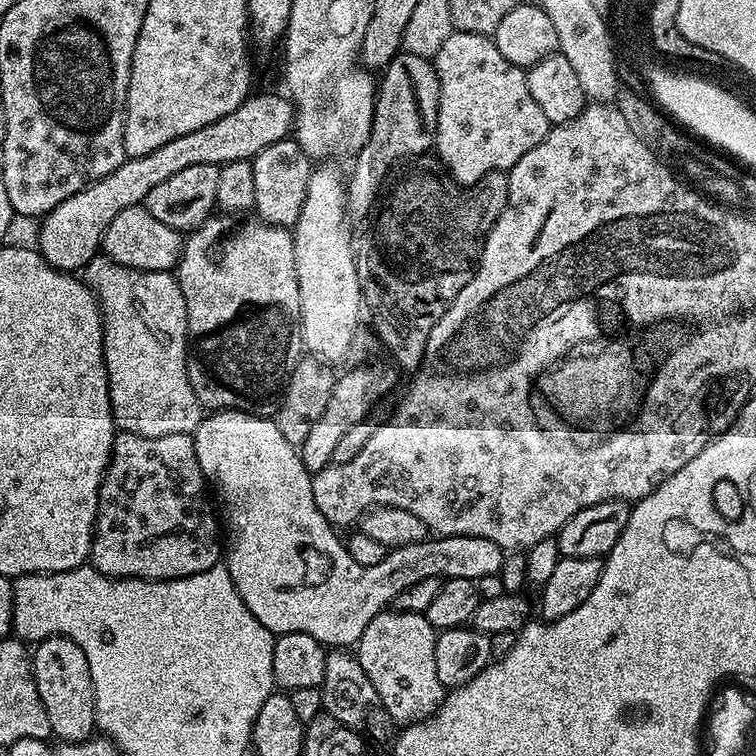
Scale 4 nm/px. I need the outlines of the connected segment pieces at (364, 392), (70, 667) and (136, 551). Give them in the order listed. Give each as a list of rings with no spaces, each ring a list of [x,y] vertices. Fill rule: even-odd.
[[[372,364],[369,368],[352,368],[345,376],[337,375],[330,402],[326,402],[326,410],[322,410],[322,418],[314,422],[306,442],[298,446],[300,457],[308,472],[315,474],[333,463],[335,456],[332,455],[339,450],[340,443],[347,438],[348,432],[354,431],[367,418],[372,404],[378,403],[380,396],[386,395],[395,386],[397,373],[391,367],[388,368]]]
[[[51,636],[39,641],[31,653],[32,677],[38,686],[42,706],[46,706],[46,718],[50,718],[52,736],[60,742],[78,744],[89,739],[97,731],[94,682],[90,662],[78,646],[65,636]]]
[[[120,432],[100,487],[91,567],[97,568],[104,576],[141,580],[177,580],[210,570],[222,560],[222,528],[214,508],[212,513],[208,505],[208,496],[210,500],[210,488],[198,466],[198,454],[191,435],[166,434],[166,438],[142,438],[138,434]]]

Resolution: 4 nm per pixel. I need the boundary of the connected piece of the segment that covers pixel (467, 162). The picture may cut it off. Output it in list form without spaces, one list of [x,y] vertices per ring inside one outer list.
[[[453,30],[450,38],[442,42],[442,50],[438,50],[434,63],[440,83],[434,152],[440,155],[439,163],[457,184],[477,184],[486,174],[513,168],[518,158],[526,154],[526,150],[534,150],[534,146],[546,138],[550,125],[546,114],[542,114],[542,109],[538,107],[538,102],[534,102],[530,86],[526,86],[525,69],[502,58],[502,50],[498,50],[492,36]]]

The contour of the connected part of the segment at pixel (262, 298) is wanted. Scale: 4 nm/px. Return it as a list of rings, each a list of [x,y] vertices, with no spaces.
[[[213,214],[209,216],[208,219],[200,225],[200,227],[194,228],[191,232],[187,233],[186,239],[183,241],[180,249],[180,259],[174,269],[174,275],[177,282],[180,283],[182,298],[186,298],[186,318],[188,319],[188,377],[190,378],[190,386],[194,390],[194,394],[198,399],[200,399],[201,405],[203,405],[205,409],[227,410],[230,412],[248,412],[251,414],[251,416],[272,418],[275,417],[276,411],[278,411],[280,408],[280,401],[284,398],[284,385],[287,384],[297,360],[301,359],[302,356],[302,341],[300,339],[300,299],[298,298],[296,263],[294,262],[294,242],[292,241],[292,233],[287,228],[275,228],[273,224],[266,224],[259,218],[251,218],[252,220],[244,219],[248,218],[236,219],[228,214]]]

